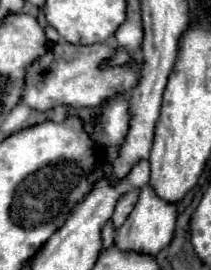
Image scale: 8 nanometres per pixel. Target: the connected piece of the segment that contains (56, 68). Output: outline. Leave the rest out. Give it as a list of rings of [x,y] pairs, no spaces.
[[[66,41],[54,43],[36,63],[28,67],[26,87],[22,103],[46,111],[56,105],[70,107],[98,107],[106,97],[114,97],[114,93],[130,93],[138,85],[138,69],[142,69],[142,59],[134,61],[134,65],[114,65],[114,69],[98,69],[106,57],[114,53],[114,45],[110,43],[94,43],[94,45],[70,45]]]

